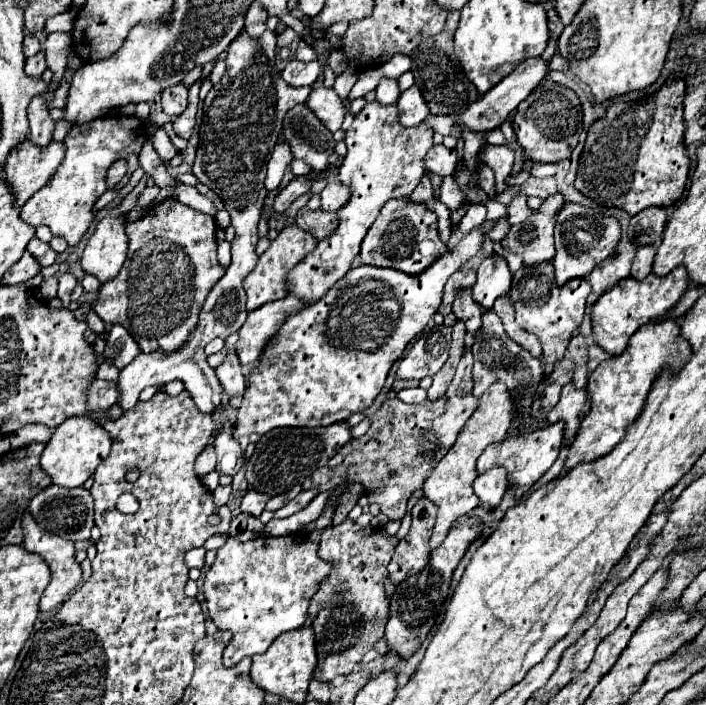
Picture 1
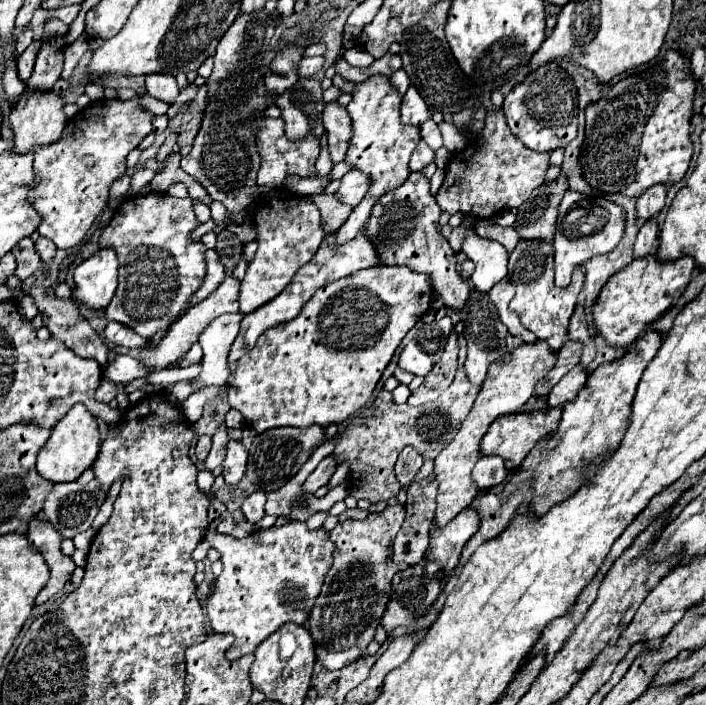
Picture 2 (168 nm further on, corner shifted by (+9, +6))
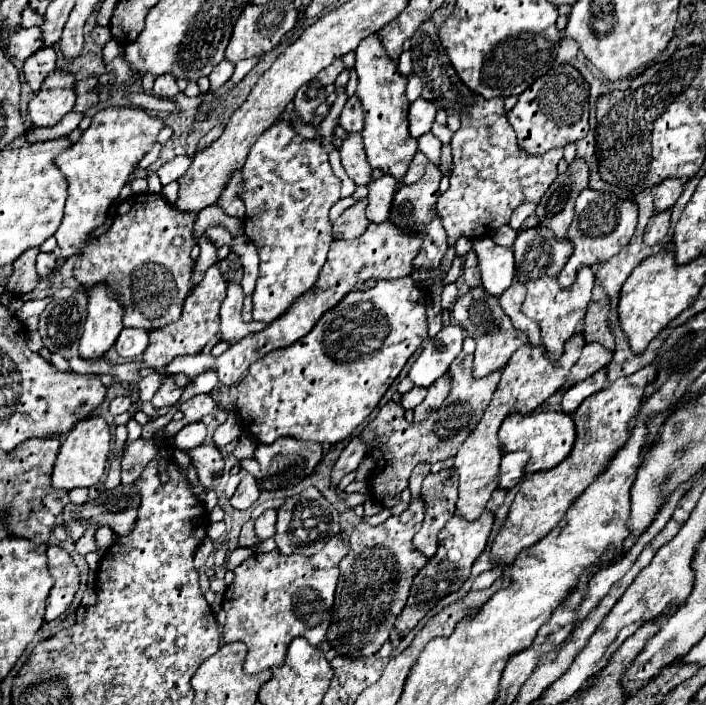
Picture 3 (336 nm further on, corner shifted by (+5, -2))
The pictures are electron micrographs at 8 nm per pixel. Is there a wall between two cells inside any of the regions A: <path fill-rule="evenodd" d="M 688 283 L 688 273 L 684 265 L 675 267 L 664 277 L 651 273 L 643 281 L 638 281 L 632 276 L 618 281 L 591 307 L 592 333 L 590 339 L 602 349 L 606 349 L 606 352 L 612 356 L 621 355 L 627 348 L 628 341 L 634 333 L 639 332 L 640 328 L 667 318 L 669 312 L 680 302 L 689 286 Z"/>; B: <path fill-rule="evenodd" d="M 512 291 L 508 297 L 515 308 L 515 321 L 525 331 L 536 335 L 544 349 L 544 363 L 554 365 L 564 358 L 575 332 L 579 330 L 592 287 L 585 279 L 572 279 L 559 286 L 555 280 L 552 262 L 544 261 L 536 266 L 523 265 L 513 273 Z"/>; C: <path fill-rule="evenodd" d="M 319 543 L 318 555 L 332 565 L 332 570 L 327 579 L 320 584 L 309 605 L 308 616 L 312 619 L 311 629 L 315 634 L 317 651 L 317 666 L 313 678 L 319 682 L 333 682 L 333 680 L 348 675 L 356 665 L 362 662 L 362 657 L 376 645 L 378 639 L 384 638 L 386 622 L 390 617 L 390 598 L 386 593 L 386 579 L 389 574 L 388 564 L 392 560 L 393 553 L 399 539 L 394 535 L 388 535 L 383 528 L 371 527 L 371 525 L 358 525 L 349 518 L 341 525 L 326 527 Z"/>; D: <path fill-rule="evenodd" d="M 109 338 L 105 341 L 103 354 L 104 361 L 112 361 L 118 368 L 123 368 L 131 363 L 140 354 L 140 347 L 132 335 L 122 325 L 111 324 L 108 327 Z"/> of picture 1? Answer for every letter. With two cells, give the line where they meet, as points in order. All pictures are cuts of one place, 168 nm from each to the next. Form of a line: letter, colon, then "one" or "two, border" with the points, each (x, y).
A: one
B: one
C: one
D: one

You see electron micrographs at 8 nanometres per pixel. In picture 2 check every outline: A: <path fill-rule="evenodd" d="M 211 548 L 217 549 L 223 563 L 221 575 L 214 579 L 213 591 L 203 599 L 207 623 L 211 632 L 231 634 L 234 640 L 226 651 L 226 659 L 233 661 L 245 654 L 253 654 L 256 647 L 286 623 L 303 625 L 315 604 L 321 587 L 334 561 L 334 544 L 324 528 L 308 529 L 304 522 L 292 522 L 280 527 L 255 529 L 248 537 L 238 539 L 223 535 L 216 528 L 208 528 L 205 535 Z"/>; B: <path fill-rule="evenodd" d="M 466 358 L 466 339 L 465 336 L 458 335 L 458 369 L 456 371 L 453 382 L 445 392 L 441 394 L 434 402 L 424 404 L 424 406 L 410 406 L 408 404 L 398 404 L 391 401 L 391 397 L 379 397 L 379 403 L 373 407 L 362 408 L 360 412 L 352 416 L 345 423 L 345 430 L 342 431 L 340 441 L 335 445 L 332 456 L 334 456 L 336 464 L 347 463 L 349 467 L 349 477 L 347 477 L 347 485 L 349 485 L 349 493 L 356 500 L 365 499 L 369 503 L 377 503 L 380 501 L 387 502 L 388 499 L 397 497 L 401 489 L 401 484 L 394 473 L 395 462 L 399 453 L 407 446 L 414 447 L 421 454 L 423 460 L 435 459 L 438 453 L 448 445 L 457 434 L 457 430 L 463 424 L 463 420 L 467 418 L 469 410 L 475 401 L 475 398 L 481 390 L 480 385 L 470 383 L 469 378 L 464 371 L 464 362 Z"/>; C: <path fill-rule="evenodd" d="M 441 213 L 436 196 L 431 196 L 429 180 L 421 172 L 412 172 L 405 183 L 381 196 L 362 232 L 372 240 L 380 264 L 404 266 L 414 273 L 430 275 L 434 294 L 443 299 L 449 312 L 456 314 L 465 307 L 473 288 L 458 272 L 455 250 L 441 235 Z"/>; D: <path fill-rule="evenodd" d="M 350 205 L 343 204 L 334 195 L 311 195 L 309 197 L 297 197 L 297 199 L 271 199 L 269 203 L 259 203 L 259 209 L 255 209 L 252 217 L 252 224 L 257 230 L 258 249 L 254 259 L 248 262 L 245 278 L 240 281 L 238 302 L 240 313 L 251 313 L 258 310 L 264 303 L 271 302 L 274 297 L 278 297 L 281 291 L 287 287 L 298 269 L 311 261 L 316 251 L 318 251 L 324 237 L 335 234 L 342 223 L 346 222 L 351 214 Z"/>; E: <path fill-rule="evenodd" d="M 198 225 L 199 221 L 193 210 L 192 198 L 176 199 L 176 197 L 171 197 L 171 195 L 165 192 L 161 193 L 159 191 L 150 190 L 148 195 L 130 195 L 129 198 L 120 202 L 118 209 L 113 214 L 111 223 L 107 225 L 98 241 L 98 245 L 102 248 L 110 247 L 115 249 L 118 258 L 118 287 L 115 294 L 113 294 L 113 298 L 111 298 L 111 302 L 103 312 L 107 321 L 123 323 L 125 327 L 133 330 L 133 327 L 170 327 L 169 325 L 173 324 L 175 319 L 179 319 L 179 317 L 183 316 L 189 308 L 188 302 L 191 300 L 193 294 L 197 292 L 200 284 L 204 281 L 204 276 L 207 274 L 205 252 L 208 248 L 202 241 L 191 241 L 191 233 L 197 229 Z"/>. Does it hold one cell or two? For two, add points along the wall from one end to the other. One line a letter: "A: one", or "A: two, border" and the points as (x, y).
A: one
B: one
C: one
D: two, border (304, 199), (311, 201), (318, 209), (320, 225), (326, 235)
E: one

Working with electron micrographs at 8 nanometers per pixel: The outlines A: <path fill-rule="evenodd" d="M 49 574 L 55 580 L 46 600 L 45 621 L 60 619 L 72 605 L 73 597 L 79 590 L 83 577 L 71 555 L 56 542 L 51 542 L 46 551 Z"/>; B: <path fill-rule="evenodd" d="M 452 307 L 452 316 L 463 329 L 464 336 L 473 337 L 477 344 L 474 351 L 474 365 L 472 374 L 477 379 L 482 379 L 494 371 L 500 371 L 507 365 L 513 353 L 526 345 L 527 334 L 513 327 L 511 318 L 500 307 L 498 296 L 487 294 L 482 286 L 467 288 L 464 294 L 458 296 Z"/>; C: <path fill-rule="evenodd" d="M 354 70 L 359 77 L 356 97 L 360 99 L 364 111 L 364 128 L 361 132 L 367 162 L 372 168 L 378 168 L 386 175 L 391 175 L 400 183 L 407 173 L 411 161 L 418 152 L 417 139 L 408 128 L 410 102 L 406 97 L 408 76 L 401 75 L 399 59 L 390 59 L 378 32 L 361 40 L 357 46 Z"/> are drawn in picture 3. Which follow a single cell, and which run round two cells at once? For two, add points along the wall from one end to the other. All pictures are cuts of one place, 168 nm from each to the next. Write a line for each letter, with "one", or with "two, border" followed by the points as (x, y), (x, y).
A: one
B: one
C: one

